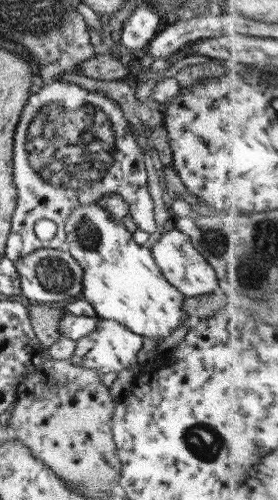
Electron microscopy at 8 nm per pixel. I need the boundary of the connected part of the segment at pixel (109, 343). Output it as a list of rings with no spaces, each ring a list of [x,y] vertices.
[[[99,318],[94,326],[94,330],[88,336],[82,336],[74,342],[74,352],[67,360],[74,365],[80,365],[84,368],[92,368],[96,373],[106,374],[107,372],[117,373],[119,370],[128,369],[136,362],[136,352],[142,346],[141,336],[130,332],[122,324],[114,320]]]

